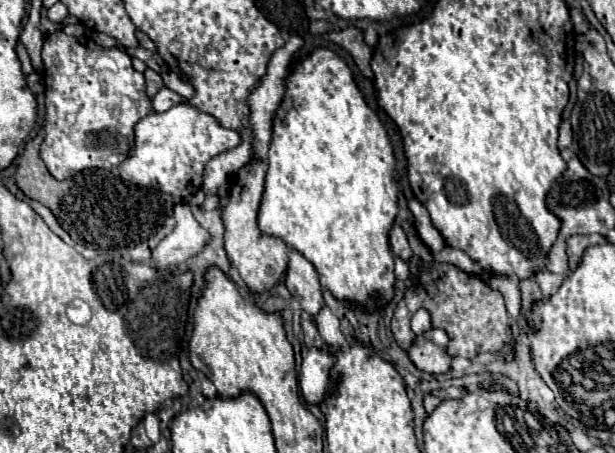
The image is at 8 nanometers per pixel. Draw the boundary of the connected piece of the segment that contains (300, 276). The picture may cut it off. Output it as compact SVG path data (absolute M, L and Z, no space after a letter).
M290 249L288 253L288 269L284 275L284 283L290 295L300 303L300 307L308 315L316 315L324 305L318 273L314 265L308 259L304 259L296 249Z

